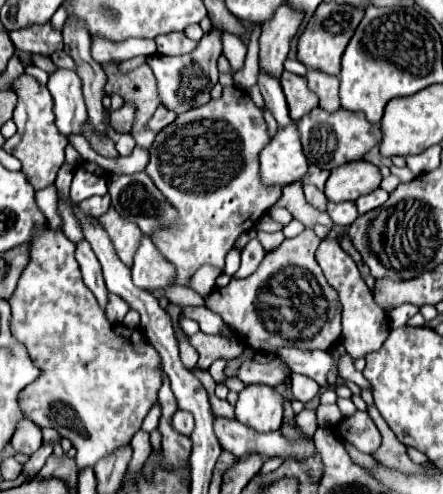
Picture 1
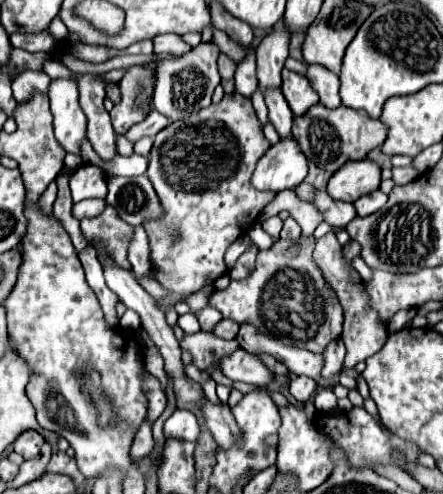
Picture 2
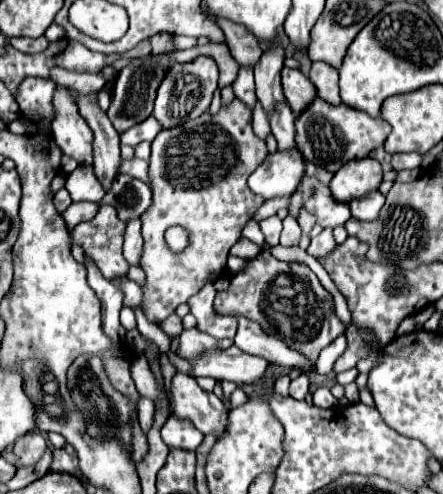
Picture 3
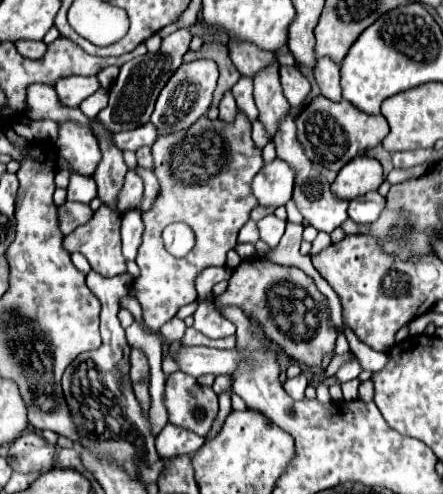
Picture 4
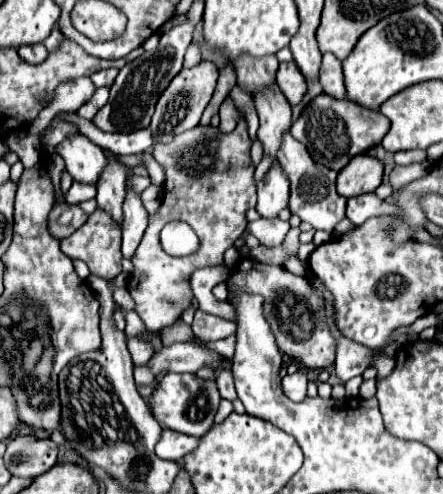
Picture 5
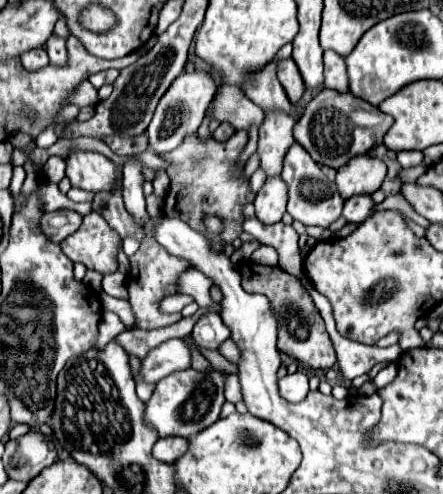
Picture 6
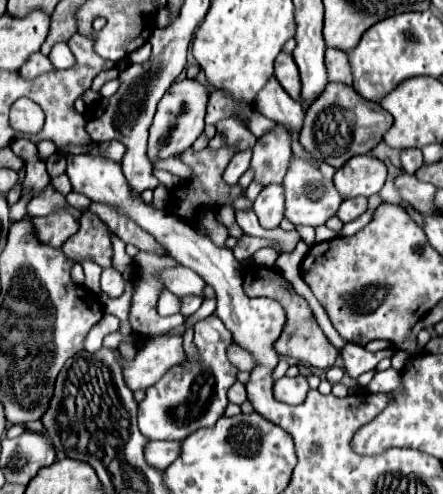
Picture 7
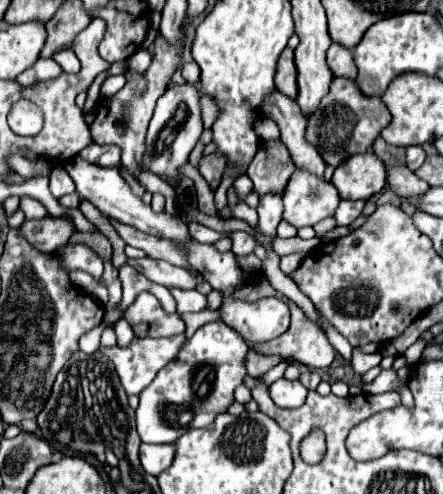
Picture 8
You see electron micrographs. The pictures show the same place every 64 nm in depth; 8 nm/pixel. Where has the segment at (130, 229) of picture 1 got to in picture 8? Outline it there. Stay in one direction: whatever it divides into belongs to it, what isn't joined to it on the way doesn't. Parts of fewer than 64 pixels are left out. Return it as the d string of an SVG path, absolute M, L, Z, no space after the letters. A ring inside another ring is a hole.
M74 232L72 238L68 240L68 244L86 244L88 248L92 248L104 262L108 262L112 258L112 246L108 242L108 238L102 232Z

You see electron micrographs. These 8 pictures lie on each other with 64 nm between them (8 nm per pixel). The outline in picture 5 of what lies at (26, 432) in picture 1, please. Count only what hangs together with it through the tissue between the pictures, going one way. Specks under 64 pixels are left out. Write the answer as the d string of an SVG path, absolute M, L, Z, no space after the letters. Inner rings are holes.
M32 434L16 436L8 442L4 462L12 476L36 478L56 464L58 446L52 440L40 440Z

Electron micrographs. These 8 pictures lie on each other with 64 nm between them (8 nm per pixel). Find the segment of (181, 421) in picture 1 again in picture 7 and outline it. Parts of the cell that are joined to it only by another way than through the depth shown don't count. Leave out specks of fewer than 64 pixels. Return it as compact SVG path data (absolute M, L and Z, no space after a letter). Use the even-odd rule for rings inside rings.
M156 440L156 442L150 442L148 448L146 448L146 460L154 468L164 470L180 456L180 446L182 446L180 440L160 440L160 442Z

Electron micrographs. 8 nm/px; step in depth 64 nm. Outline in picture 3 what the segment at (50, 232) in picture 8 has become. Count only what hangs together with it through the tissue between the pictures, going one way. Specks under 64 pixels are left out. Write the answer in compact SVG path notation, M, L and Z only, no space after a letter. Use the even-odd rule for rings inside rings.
M74 202L74 204L64 212L66 226L68 226L68 228L74 228L76 224L80 224L80 222L84 222L84 220L92 220L98 210L100 210L100 204L96 204L96 202Z

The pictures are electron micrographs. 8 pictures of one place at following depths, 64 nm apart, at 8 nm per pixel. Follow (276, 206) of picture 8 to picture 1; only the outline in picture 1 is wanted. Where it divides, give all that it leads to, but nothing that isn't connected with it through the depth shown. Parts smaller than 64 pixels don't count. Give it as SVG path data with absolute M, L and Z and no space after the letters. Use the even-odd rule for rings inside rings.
M296 124L278 128L268 148L260 152L260 176L264 184L286 186L302 180L308 170L308 160L302 154L300 132Z

